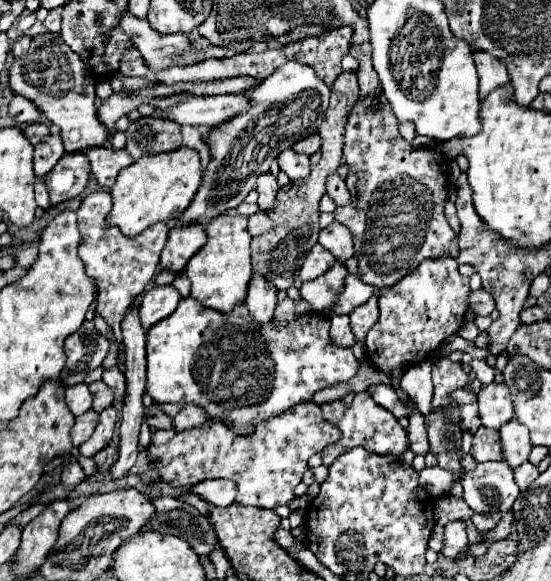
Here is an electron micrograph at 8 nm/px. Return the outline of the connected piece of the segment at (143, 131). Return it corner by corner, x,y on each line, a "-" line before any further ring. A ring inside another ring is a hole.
145,116
127,128
127,152
131,158
173,152
183,146
181,126
157,116

